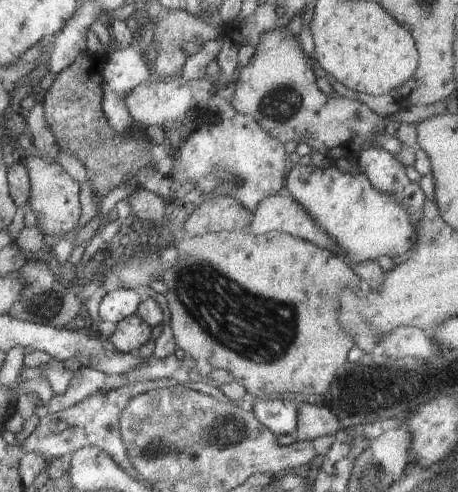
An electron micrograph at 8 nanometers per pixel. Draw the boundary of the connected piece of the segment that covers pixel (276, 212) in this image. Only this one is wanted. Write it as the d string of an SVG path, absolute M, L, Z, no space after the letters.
M281 193L269 195L257 203L249 225L251 235L264 235L269 231L279 231L310 242L319 248L329 250L332 241L315 221L293 200Z

